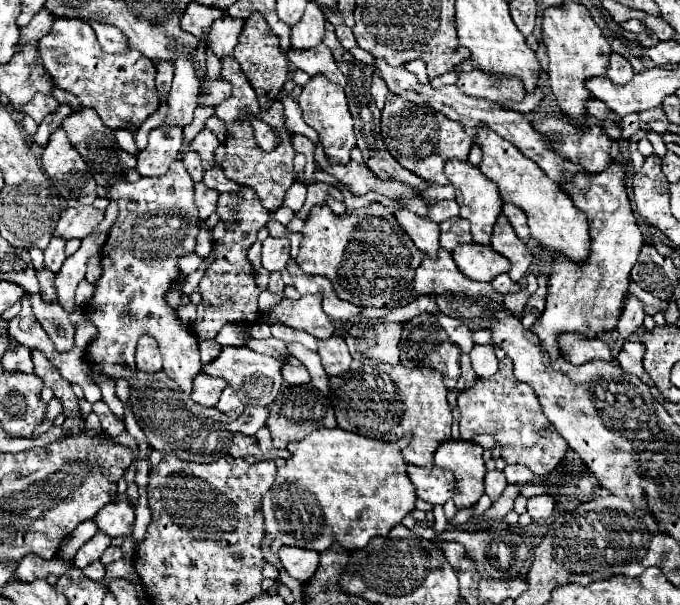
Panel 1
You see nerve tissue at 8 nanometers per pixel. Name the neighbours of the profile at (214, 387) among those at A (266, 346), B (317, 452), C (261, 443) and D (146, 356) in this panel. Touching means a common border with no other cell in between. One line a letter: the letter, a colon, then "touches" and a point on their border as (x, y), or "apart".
A: apart
B: apart
C: apart
D: apart

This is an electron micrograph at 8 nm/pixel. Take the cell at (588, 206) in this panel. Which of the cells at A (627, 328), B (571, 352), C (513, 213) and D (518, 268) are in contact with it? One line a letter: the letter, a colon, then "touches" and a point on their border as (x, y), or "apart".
A: touches (622, 311)
B: touches (571, 332)
C: apart
D: apart

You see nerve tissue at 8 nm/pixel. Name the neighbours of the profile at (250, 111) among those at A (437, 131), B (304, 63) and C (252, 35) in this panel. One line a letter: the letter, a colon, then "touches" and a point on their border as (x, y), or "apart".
A: apart
B: apart
C: touches (251, 85)

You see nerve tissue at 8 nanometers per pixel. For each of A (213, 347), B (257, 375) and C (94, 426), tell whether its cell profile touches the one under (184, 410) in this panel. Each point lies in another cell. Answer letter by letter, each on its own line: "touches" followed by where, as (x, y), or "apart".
A: apart
B: touches (258, 405)
C: apart

